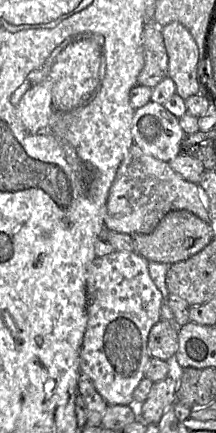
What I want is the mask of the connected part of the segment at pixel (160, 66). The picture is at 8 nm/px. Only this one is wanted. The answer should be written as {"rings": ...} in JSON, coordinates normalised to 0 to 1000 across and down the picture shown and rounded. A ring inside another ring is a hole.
{"rings":[[[718,46],[685,48],[662,72],[667,155],[634,194],[713,203],[778,176],[778,127],[750,79],[755,60]]]}

